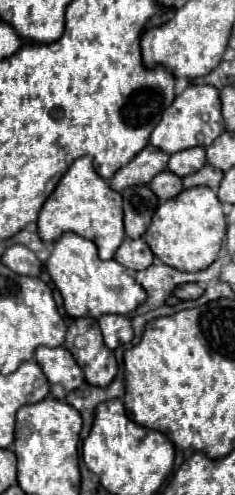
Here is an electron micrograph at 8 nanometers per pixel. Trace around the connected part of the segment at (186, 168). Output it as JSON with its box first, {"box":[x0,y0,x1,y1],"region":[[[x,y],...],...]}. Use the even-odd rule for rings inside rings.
{"box":[169,146,207,178],"region":[[[195,146],[195,148],[183,150],[183,152],[175,152],[169,158],[169,170],[173,174],[177,174],[179,178],[183,178],[183,176],[189,176],[189,174],[201,170],[205,166],[205,162],[207,162],[205,148]]]}

